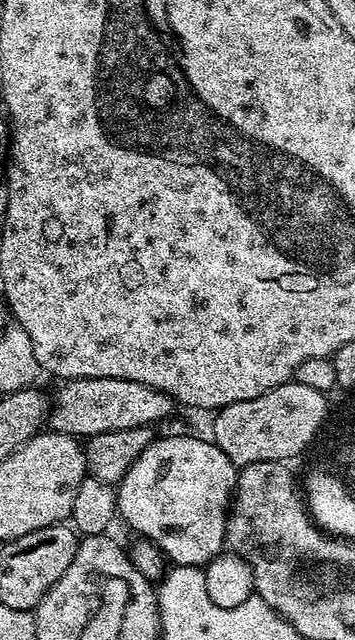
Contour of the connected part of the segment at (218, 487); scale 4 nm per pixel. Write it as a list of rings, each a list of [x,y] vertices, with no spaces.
[[[159,435],[132,462],[128,474],[117,485],[118,516],[126,519],[138,531],[137,535],[158,545],[163,555],[175,565],[209,565],[215,556],[223,555],[227,547],[226,517],[230,510],[234,489],[238,486],[239,465],[233,464],[213,442],[198,436]]]

